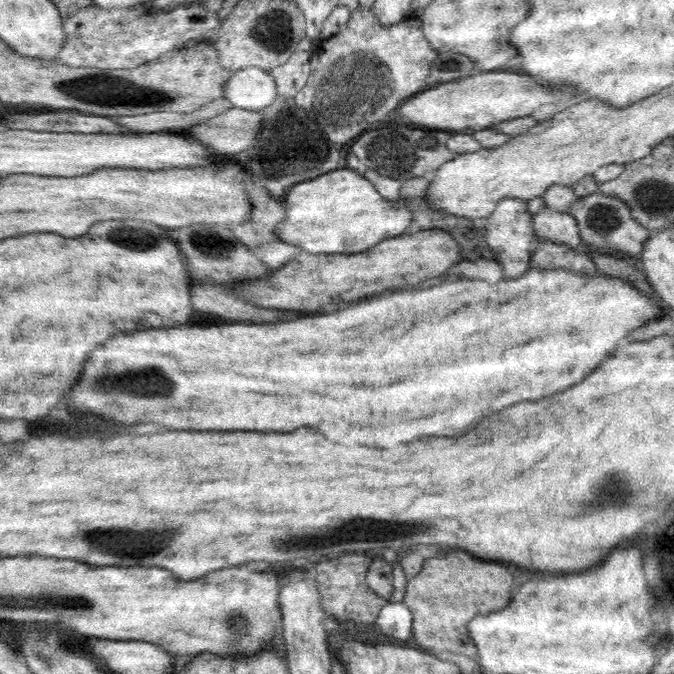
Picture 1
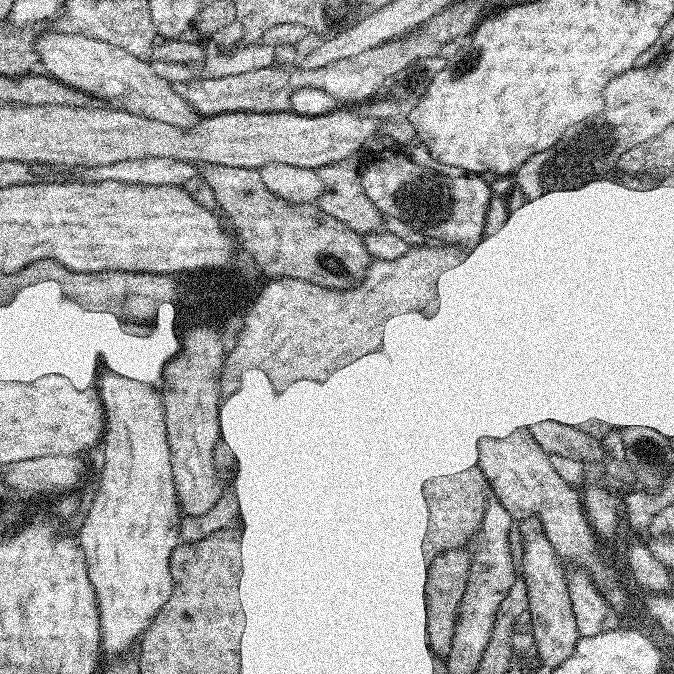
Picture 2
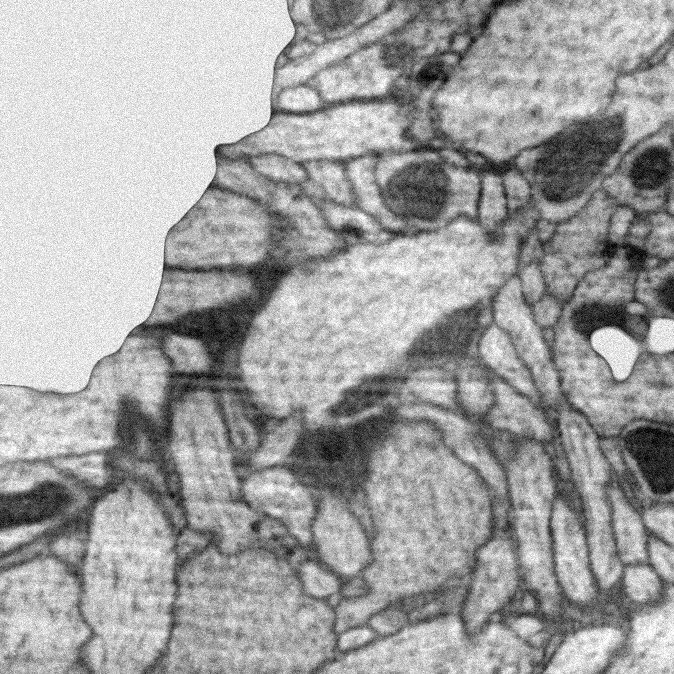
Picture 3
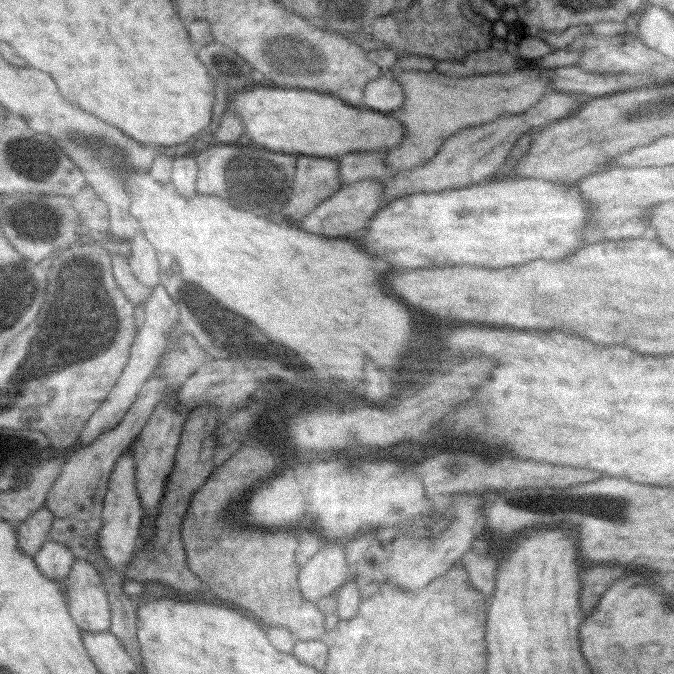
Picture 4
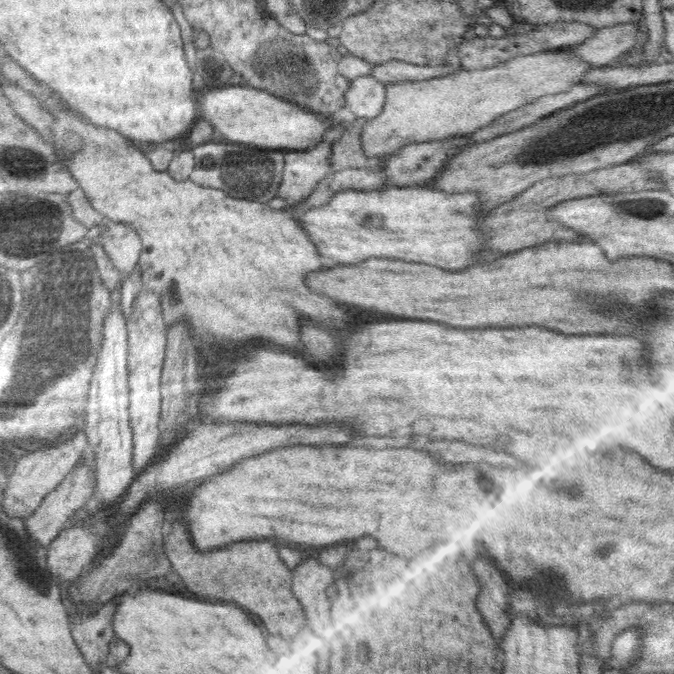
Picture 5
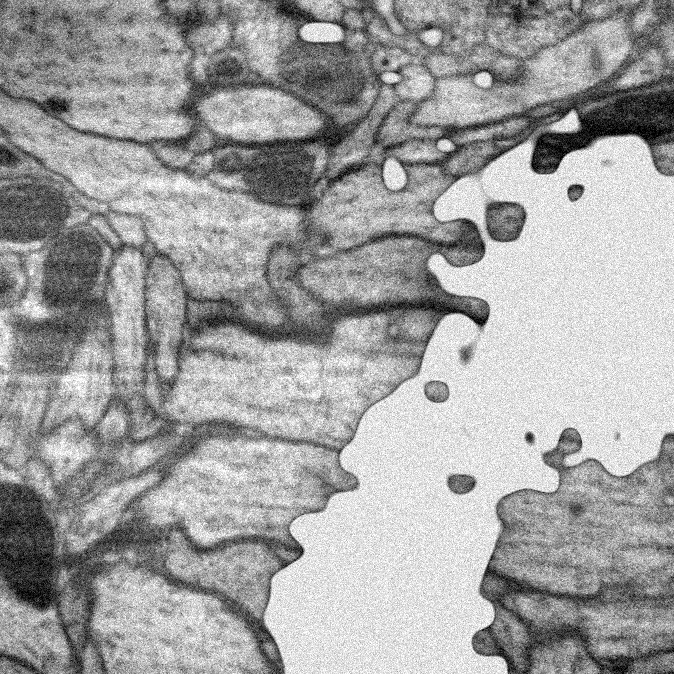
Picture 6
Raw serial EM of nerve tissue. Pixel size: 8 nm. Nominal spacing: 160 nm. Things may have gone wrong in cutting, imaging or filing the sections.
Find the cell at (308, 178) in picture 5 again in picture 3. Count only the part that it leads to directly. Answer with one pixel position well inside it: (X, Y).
(359, 171)

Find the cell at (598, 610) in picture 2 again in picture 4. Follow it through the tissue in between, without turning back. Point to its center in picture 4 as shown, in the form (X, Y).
(122, 516)

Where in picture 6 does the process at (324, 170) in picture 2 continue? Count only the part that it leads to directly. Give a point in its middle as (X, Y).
(397, 128)

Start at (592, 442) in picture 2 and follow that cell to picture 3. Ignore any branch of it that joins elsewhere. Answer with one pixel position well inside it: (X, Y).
(513, 414)

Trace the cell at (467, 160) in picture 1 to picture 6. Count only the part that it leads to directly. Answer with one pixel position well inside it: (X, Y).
(219, 241)

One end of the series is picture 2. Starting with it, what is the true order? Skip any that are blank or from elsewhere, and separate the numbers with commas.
2, 3, 4, 5, 6, 1

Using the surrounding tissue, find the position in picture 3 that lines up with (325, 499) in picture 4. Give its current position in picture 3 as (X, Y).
(358, 501)

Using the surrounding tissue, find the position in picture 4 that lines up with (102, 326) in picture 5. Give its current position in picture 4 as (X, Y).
(119, 316)

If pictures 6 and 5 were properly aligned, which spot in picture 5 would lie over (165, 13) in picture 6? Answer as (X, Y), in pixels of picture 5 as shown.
(157, 2)

